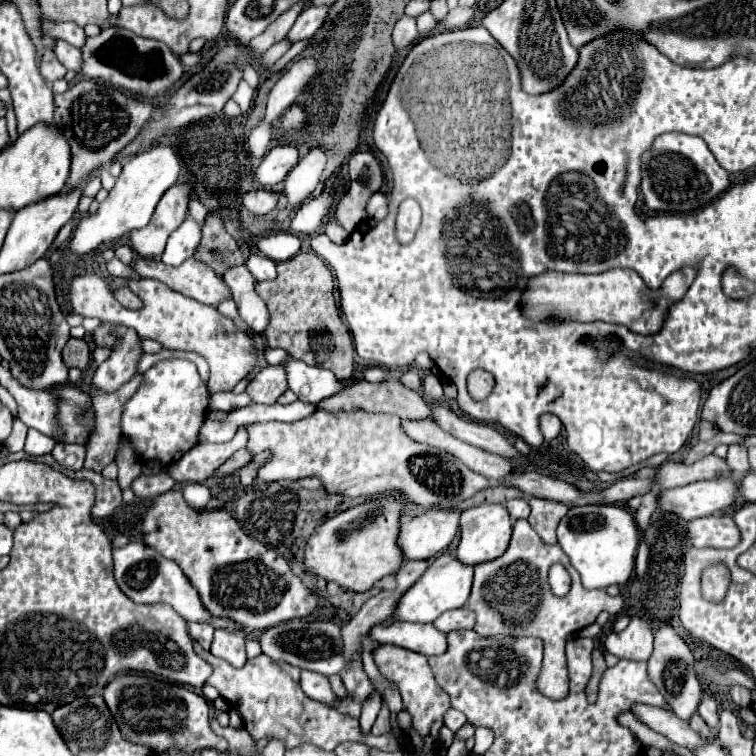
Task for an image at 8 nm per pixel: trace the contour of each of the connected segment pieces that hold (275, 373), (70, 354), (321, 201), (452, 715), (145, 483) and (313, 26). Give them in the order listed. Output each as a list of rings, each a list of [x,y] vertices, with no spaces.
[[[270,366],[260,370],[246,388],[250,398],[260,404],[274,404],[278,396],[284,394],[286,390],[288,390],[288,384],[286,384],[282,366]]]
[[[70,338],[64,346],[64,352],[62,352],[62,358],[64,358],[64,364],[68,368],[76,366],[80,370],[84,370],[90,362],[90,344],[86,340],[78,340],[78,338]]]
[[[330,184],[320,198],[304,202],[296,212],[294,220],[290,222],[290,232],[306,234],[306,236],[314,234],[324,224],[324,218],[328,216],[328,212],[334,208],[334,198],[336,198],[336,188]]]
[[[450,708],[450,710],[446,712],[446,716],[444,716],[444,724],[446,724],[452,732],[456,732],[458,728],[462,728],[462,726],[466,724],[466,718],[464,718],[464,714],[460,714],[458,710]]]
[[[166,472],[150,474],[150,476],[140,476],[132,482],[132,490],[138,498],[156,498],[168,490],[174,488],[174,480]]]
[[[308,4],[308,6],[300,12],[300,16],[296,18],[296,22],[294,22],[292,30],[288,32],[286,40],[294,44],[294,42],[300,42],[300,40],[310,38],[310,36],[322,26],[326,12],[328,12],[328,8],[324,8],[324,6],[320,8],[320,6]]]

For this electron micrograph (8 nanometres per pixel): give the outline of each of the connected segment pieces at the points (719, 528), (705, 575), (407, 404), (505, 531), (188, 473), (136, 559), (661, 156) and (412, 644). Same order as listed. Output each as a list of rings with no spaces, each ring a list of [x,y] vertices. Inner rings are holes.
[[[714,514],[692,520],[688,524],[692,544],[696,548],[734,548],[740,542],[740,530],[728,514]]]
[[[716,562],[702,572],[702,596],[710,602],[720,602],[726,596],[730,584],[730,572],[726,564]]]
[[[388,378],[382,382],[368,382],[368,380],[360,380],[354,382],[352,386],[348,386],[346,390],[342,390],[331,398],[325,399],[317,404],[317,409],[324,410],[352,410],[352,408],[362,408],[368,412],[388,412],[388,414],[396,414],[400,418],[412,418],[412,420],[420,420],[420,418],[430,418],[430,406],[428,402],[414,390],[406,388],[398,378]]]
[[[482,504],[482,506],[474,506],[474,508],[468,508],[466,512],[462,512],[460,532],[462,532],[462,538],[460,538],[460,544],[458,544],[456,558],[466,566],[476,566],[476,564],[482,564],[482,562],[496,560],[506,552],[510,536],[512,536],[512,520],[510,520],[506,506],[502,506],[502,504]]]
[[[240,428],[228,444],[198,444],[186,452],[178,462],[168,466],[168,474],[176,482],[204,482],[220,468],[228,456],[246,446],[246,428]]]
[[[130,542],[124,548],[114,550],[114,576],[116,576],[120,590],[136,604],[164,602],[164,604],[170,604],[186,622],[206,622],[214,628],[222,628],[228,632],[246,632],[246,628],[236,624],[234,620],[210,614],[204,608],[196,588],[190,584],[190,580],[184,576],[184,572],[178,568],[178,564],[160,556],[154,548],[146,546],[144,542]]]
[[[666,132],[660,134],[648,152],[642,154],[642,194],[644,202],[652,210],[660,212],[690,212],[706,206],[728,186],[726,170],[716,162],[714,154],[700,136]]]
[[[384,622],[372,628],[372,640],[382,644],[394,644],[424,656],[444,654],[446,634],[436,630],[432,624],[412,624],[412,622],[394,622],[386,626]]]

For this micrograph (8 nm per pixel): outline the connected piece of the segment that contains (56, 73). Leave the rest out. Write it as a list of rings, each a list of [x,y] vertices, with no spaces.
[[[48,42],[48,46],[46,46],[46,52],[44,52],[42,64],[40,64],[40,72],[42,72],[42,76],[48,82],[54,82],[58,78],[64,78],[64,74],[66,74],[66,68],[58,62],[58,58],[56,58],[56,54],[52,50],[52,42]]]

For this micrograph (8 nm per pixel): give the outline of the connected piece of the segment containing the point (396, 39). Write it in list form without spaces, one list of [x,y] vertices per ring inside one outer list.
[[[402,16],[394,30],[392,30],[392,44],[396,48],[396,52],[402,52],[410,46],[414,46],[418,42],[418,32],[416,32],[416,18],[410,16]]]

